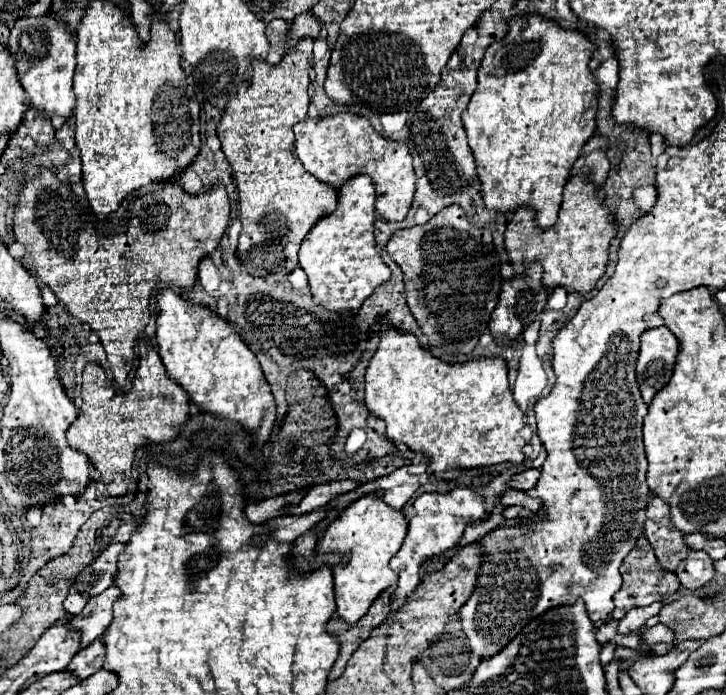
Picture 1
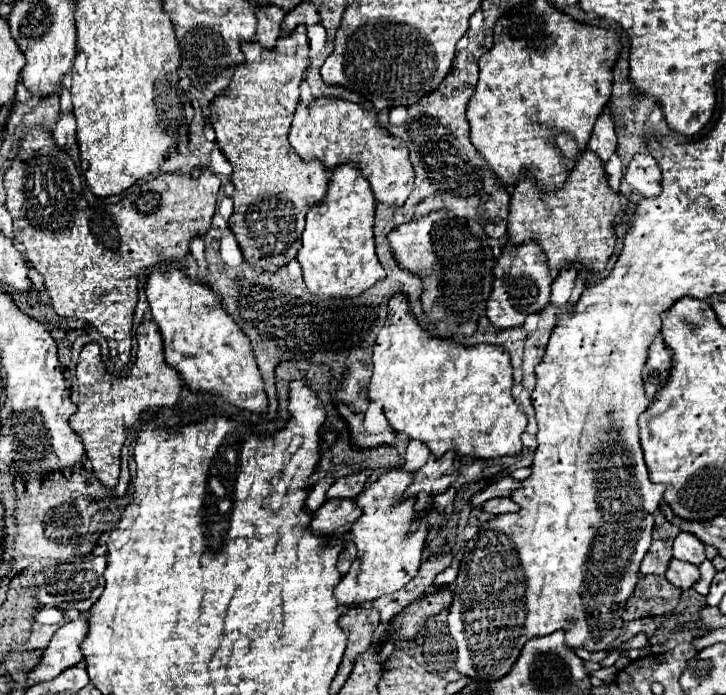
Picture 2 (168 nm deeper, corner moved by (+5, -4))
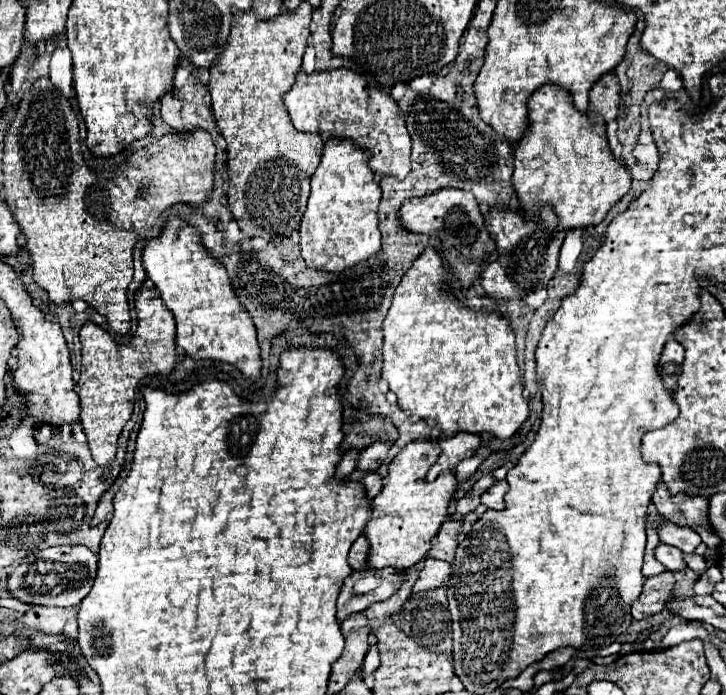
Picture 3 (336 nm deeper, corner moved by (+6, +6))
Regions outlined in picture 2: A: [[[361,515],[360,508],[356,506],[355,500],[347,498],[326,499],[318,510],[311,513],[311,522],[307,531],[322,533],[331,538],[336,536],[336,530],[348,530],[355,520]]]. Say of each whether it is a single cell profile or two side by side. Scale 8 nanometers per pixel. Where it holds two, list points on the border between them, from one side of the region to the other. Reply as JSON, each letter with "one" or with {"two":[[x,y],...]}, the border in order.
{"A":"one"}

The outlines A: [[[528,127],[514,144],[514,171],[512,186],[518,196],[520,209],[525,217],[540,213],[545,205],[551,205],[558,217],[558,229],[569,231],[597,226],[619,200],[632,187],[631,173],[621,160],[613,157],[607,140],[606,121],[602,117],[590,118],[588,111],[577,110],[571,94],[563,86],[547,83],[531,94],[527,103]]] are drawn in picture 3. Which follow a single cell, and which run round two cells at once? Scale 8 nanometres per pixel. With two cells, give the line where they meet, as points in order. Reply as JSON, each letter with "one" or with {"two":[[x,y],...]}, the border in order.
{"A":"one"}

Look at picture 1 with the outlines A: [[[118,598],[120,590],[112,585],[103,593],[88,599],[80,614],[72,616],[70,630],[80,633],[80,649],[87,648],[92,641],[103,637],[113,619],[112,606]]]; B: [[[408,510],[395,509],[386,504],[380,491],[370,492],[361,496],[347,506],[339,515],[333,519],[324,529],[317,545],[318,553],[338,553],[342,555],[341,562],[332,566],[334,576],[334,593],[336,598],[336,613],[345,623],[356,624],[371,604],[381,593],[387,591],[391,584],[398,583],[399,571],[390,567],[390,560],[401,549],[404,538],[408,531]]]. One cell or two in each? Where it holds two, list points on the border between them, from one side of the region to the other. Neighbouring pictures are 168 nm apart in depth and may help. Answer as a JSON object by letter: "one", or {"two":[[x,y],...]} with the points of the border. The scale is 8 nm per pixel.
{"A":"one","B":"one"}

